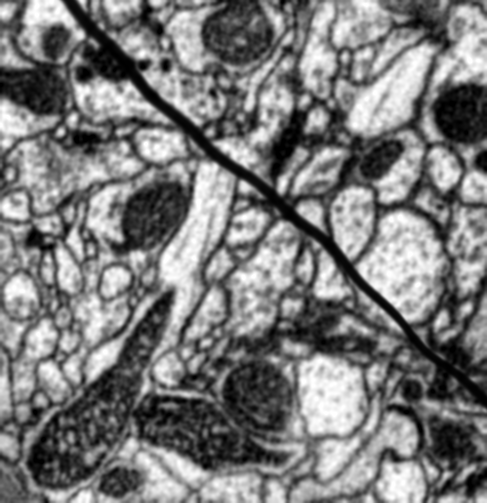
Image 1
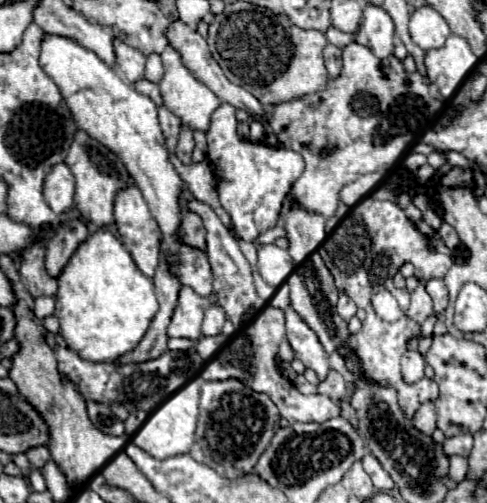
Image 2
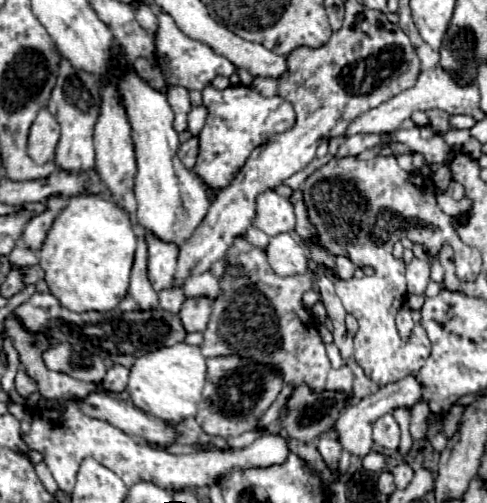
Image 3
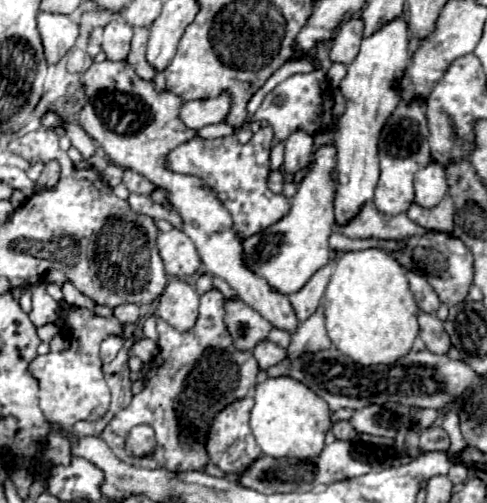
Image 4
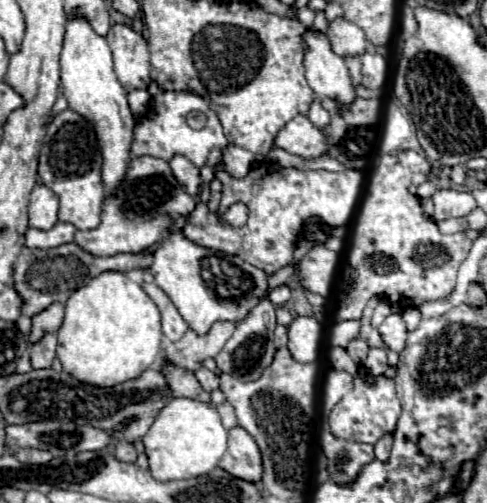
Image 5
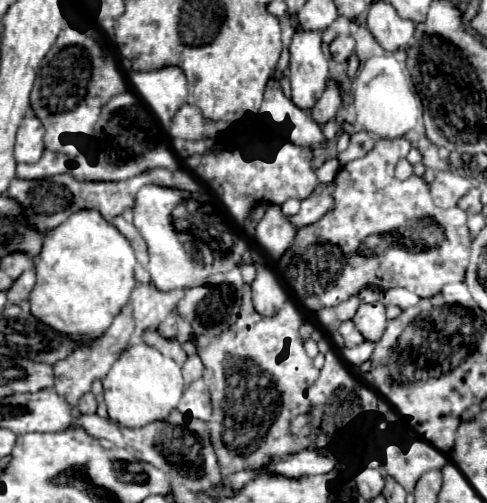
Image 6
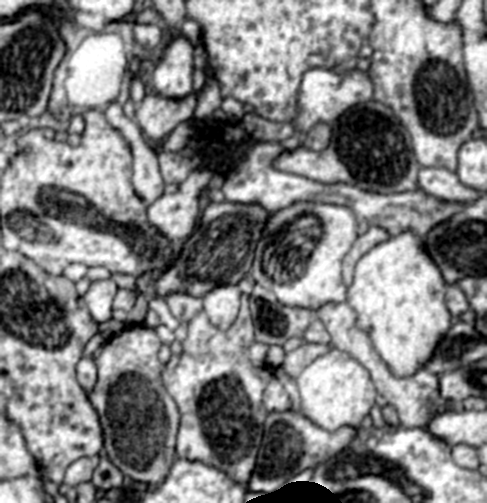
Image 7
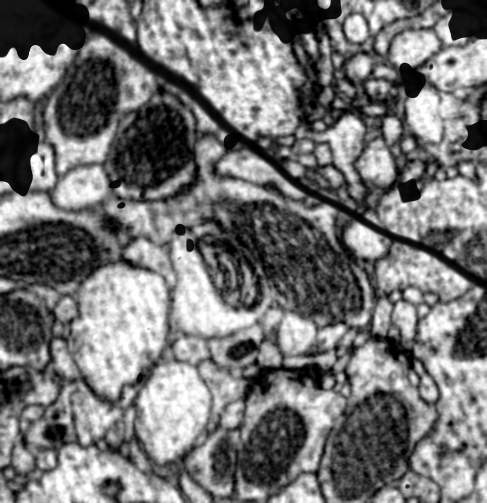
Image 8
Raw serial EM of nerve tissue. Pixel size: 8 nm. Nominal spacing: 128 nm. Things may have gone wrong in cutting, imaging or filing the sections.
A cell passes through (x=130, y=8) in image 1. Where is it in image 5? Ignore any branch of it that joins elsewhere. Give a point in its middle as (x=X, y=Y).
(x=375, y=69)

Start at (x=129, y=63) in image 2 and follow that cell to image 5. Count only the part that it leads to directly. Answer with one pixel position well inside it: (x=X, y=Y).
(x=79, y=2)

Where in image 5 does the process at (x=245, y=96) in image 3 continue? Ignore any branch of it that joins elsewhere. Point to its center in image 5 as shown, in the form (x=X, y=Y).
(x=278, y=201)

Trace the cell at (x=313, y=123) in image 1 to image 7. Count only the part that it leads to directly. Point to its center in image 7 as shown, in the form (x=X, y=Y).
(x=317, y=139)

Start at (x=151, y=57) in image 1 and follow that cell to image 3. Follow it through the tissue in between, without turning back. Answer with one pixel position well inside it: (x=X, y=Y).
(x=369, y=62)

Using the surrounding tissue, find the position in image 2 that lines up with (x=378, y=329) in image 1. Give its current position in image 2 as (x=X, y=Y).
(x=137, y=366)

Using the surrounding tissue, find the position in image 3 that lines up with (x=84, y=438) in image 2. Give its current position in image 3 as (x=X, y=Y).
(x=70, y=376)

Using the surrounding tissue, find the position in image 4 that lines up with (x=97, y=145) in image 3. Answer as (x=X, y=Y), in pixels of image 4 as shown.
(x=372, y=191)

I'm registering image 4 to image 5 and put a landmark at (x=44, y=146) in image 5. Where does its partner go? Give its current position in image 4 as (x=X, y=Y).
(x=429, y=129)

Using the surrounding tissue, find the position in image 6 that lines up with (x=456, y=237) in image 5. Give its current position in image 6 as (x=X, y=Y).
(x=448, y=222)

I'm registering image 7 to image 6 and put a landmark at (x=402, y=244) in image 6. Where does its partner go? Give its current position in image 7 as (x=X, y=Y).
(x=69, y=213)

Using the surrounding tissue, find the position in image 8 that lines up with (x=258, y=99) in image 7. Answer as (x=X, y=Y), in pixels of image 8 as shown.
(x=258, y=135)

